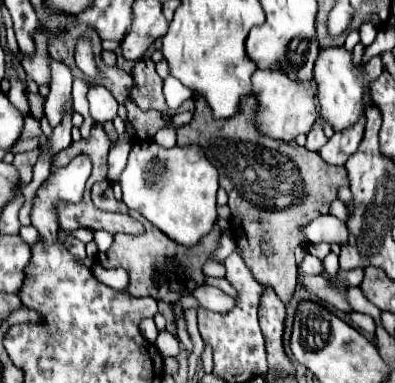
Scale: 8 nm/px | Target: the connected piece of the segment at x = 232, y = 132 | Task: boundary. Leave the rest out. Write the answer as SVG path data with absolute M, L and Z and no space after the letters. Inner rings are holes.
M195 96L195 116L189 124L177 128L177 146L197 144L203 148L207 160L219 170L219 186L229 194L231 208L231 232L233 240L243 254L243 262L255 278L269 284L277 296L287 304L297 284L297 264L293 250L303 244L299 226L313 218L327 214L329 204L337 198L337 188L347 184L347 170L331 166L319 158L317 152L309 152L297 142L271 140L259 134L253 126L253 104L251 96L241 100L239 112L231 118L215 120L207 100ZM261 238L271 242L273 254L261 254Z

